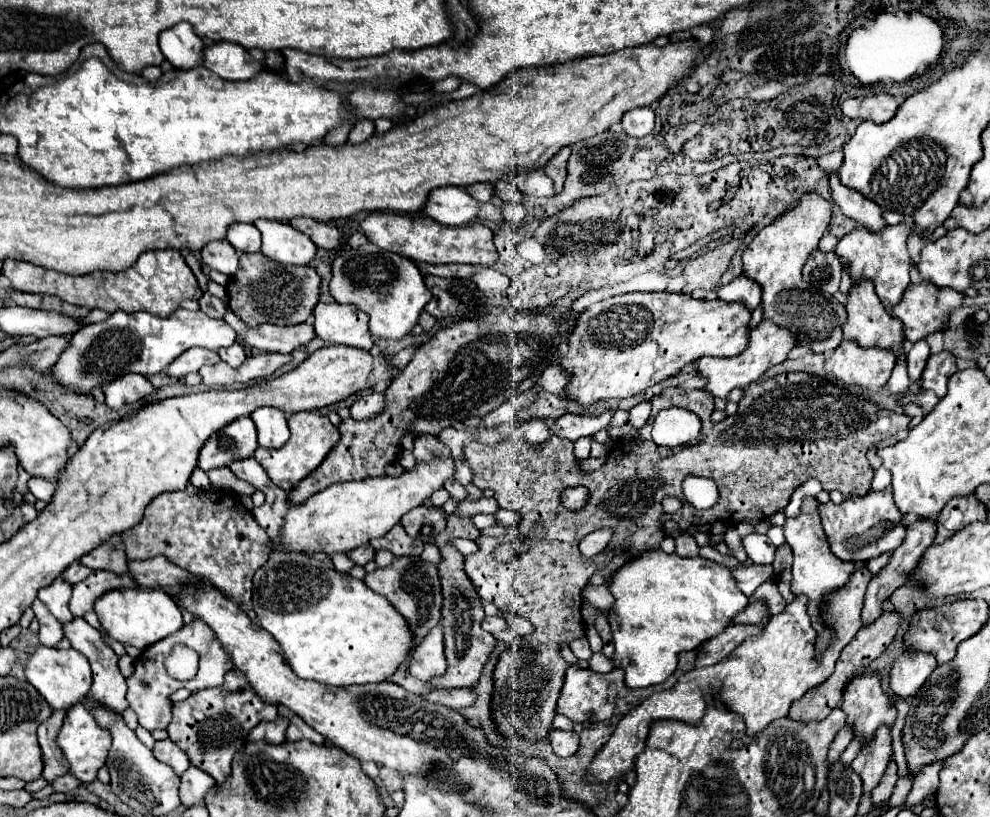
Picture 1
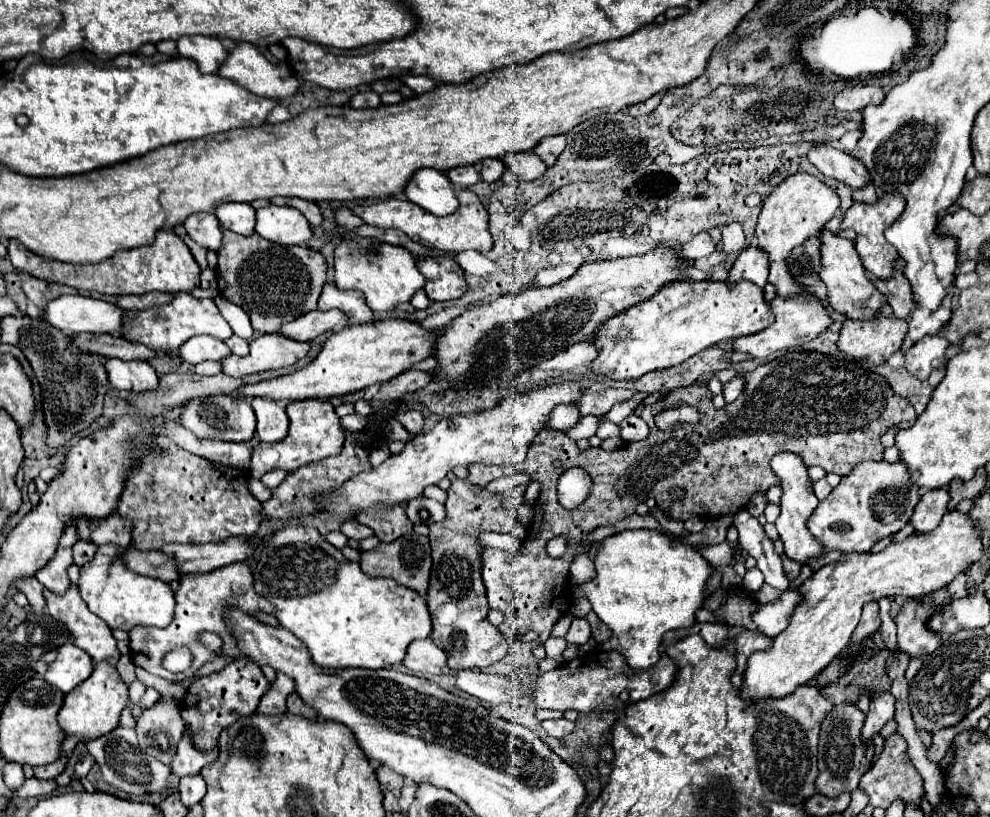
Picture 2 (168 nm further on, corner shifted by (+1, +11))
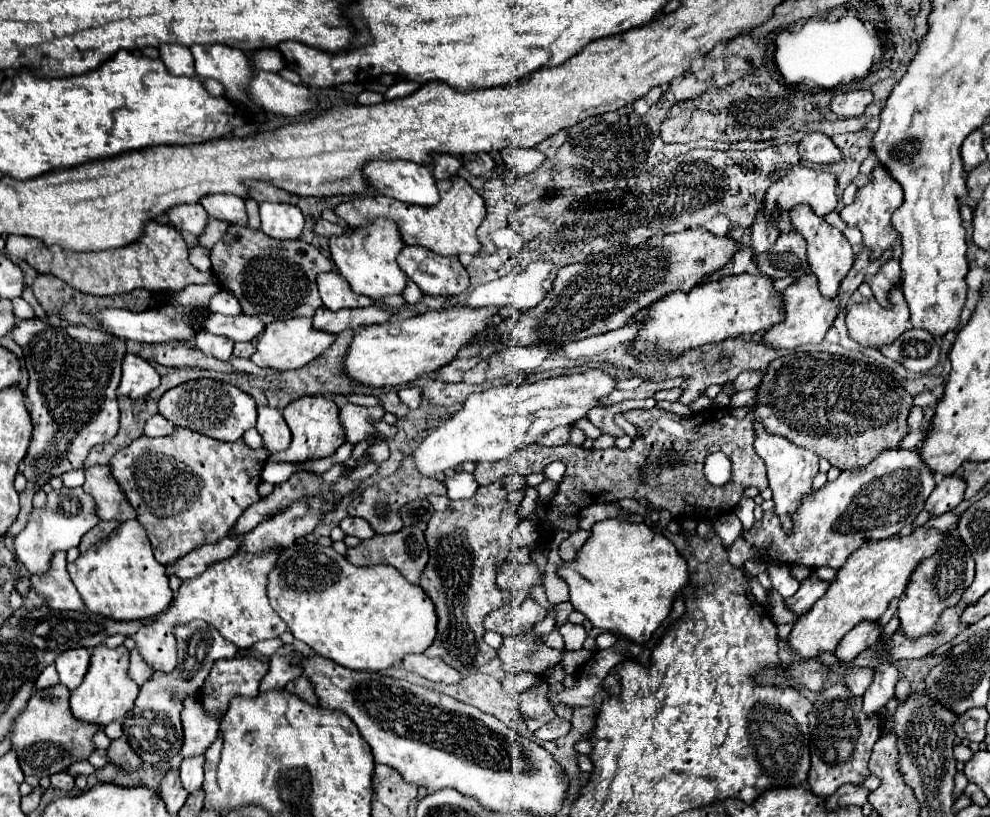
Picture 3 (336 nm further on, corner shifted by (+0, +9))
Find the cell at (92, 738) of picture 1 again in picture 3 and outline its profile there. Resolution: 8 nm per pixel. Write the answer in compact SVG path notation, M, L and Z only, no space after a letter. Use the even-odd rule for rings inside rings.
M98 645L92 651L88 675L84 677L82 685L78 689L74 689L70 695L70 709L76 719L106 727L108 723L122 719L134 707L134 701L136 701L140 689L128 677L128 657L130 657L130 651L124 645L120 645L116 649Z

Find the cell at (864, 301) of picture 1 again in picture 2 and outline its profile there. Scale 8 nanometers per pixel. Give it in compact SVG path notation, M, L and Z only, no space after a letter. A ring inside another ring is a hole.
M827 229L819 231L819 239L821 239L821 271L819 271L819 275L827 287L829 305L837 313L845 315L847 319L871 319L873 315L877 315L887 299L865 277L865 267L861 263L859 253L855 251L853 241L843 239L843 237L827 231Z

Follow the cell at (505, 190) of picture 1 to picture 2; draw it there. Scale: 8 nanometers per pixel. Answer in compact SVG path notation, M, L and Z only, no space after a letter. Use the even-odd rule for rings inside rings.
M483 159L479 171L481 171L481 179L483 181L493 183L493 181L499 181L503 177L505 165L503 165L501 159Z

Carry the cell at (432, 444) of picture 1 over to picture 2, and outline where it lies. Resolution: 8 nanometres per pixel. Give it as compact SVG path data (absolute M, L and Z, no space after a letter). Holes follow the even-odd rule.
M407 409L405 413L397 413L395 419L397 419L411 435L421 433L421 429L423 429L423 415L421 415L419 411L415 411L415 409Z

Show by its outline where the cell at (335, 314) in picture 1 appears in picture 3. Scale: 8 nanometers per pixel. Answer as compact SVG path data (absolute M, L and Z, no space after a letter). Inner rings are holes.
M320 273L316 277L318 283L318 291L322 297L322 303L330 309L330 311L338 311L338 309L354 309L354 307L370 307L374 305L374 301L370 301L370 297L362 297L350 291L350 287L346 285L346 279L338 273Z

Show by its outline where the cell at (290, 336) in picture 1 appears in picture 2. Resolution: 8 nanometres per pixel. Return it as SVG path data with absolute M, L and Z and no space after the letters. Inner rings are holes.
M309 311L305 313L303 317L291 321L291 323L285 323L279 333L295 339L295 341L313 341L315 337L319 337L321 333L325 331L333 331L335 327L341 329L347 325L347 319L345 319L345 313L343 311Z

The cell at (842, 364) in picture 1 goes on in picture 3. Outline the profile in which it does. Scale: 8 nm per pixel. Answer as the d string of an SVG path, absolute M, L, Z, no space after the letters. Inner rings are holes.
M900 287L890 293L890 299L894 301L894 309L882 309L874 299L852 305L846 315L850 339L872 349L880 349L896 341L908 329L908 305Z

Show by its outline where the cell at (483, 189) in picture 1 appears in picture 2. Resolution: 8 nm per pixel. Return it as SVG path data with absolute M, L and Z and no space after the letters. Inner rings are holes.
M463 165L463 167L451 169L451 171L447 171L447 177L453 183L453 187L459 187L459 189L471 187L473 183L477 183L481 179L479 169L475 165Z

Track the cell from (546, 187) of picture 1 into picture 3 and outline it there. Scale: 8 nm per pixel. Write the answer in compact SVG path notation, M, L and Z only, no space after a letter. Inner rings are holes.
M508 147L506 151L502 151L502 157L504 157L506 165L508 165L516 175L534 173L534 171L544 163L544 159L546 159L536 147L532 147L532 149Z

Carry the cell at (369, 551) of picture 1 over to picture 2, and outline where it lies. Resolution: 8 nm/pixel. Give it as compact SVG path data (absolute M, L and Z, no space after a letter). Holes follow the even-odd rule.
M357 519L343 521L343 523L341 523L341 531L343 531L349 539L355 539L355 541L361 541L361 539L367 539L367 537L373 535L373 529L361 525Z

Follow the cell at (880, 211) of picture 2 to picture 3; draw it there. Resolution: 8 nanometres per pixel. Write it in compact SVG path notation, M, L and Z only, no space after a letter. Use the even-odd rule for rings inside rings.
M878 165L878 167L874 169L874 173L872 173L870 185L858 189L854 203L848 205L848 207L844 207L844 209L840 211L840 217L842 217L842 221L844 221L848 227L860 229L862 239L864 239L862 243L864 243L864 247L870 251L870 261L880 259L882 253L888 251L888 249L896 243L898 235L894 233L894 229L890 229L890 217L892 217L892 213L902 205L902 201L904 201L904 195L902 195L900 185Z

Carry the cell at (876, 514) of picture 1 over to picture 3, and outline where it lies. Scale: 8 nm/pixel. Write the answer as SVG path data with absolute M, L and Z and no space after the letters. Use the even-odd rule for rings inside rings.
M900 449L886 451L886 453L882 453L882 457L874 459L870 465L842 471L836 481L828 481L824 489L810 493L810 497L806 497L806 501L802 503L802 509L794 515L794 533L784 533L776 513L766 511L764 519L760 523L754 523L752 533L742 533L736 539L736 543L728 551L728 561L734 567L744 565L746 559L756 557L753 555L754 547L756 550L772 549L776 553L776 555L772 555L772 561L778 561L777 564L796 561L806 567L826 565L832 569L840 569L846 563L846 559L850 557L850 553L860 549L868 541L868 537L870 539L886 539L886 537L896 535L902 527L910 525L916 519L916 515L924 509L924 501L928 499L928 495L932 493L934 487L936 487L936 479L930 477L930 471L926 469L926 465L922 465L918 451L900 451Z

